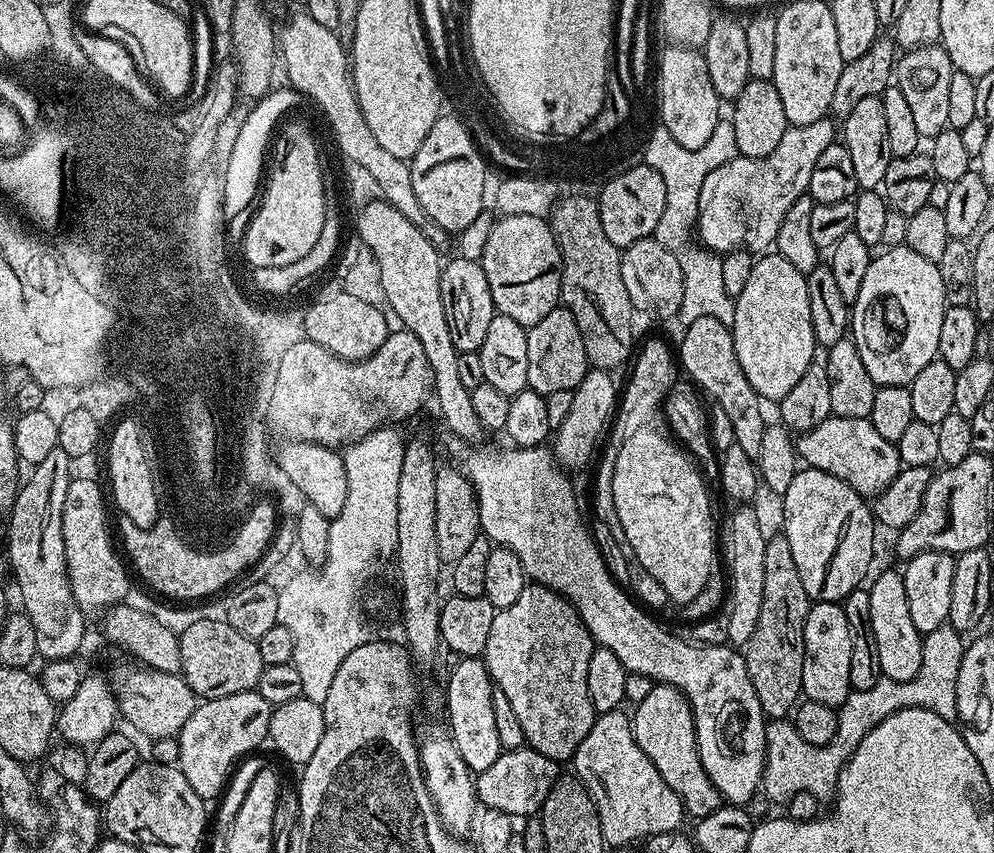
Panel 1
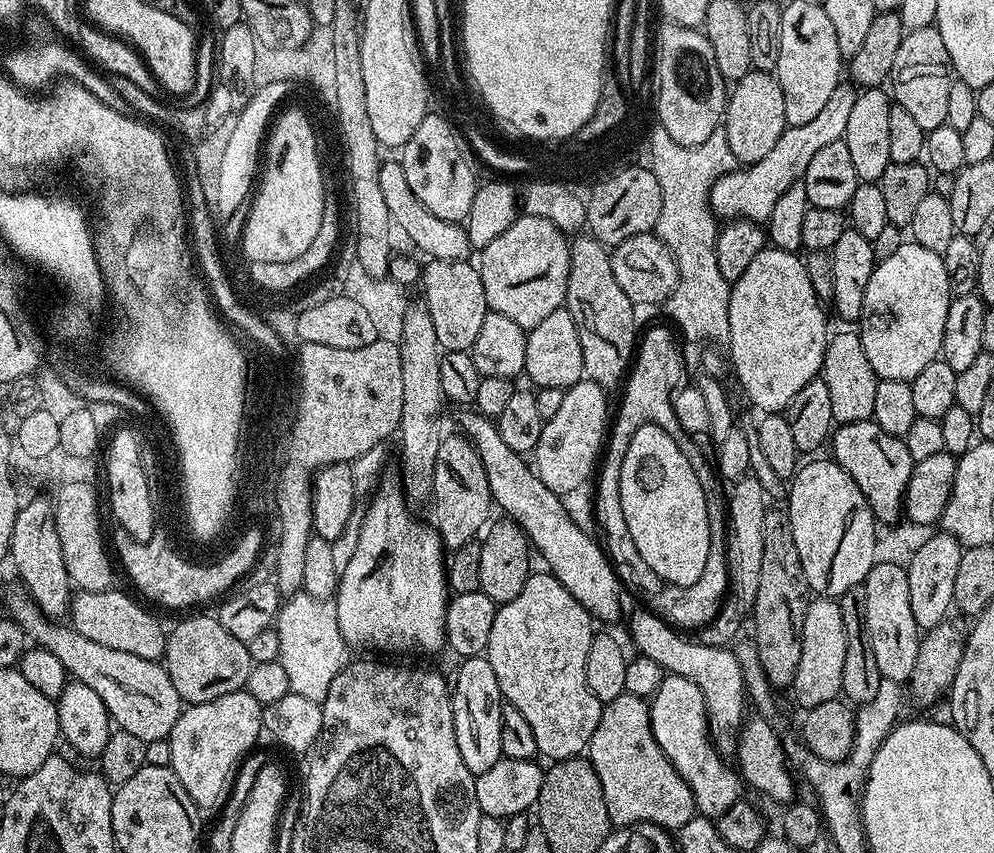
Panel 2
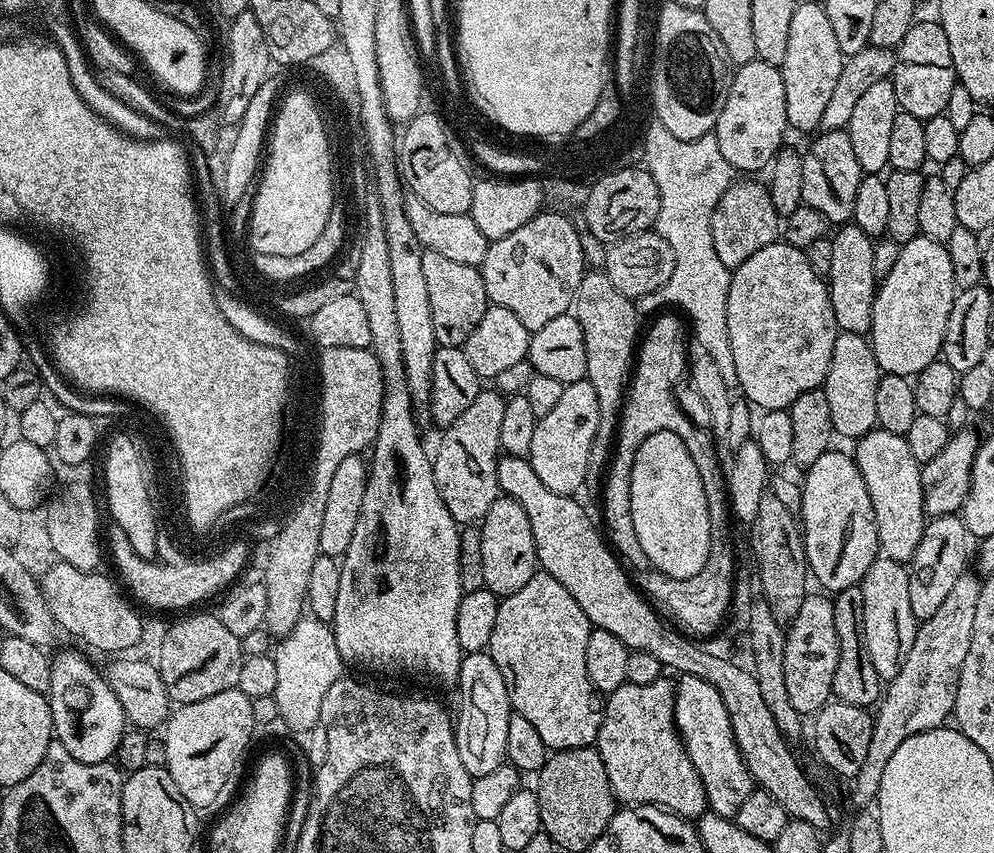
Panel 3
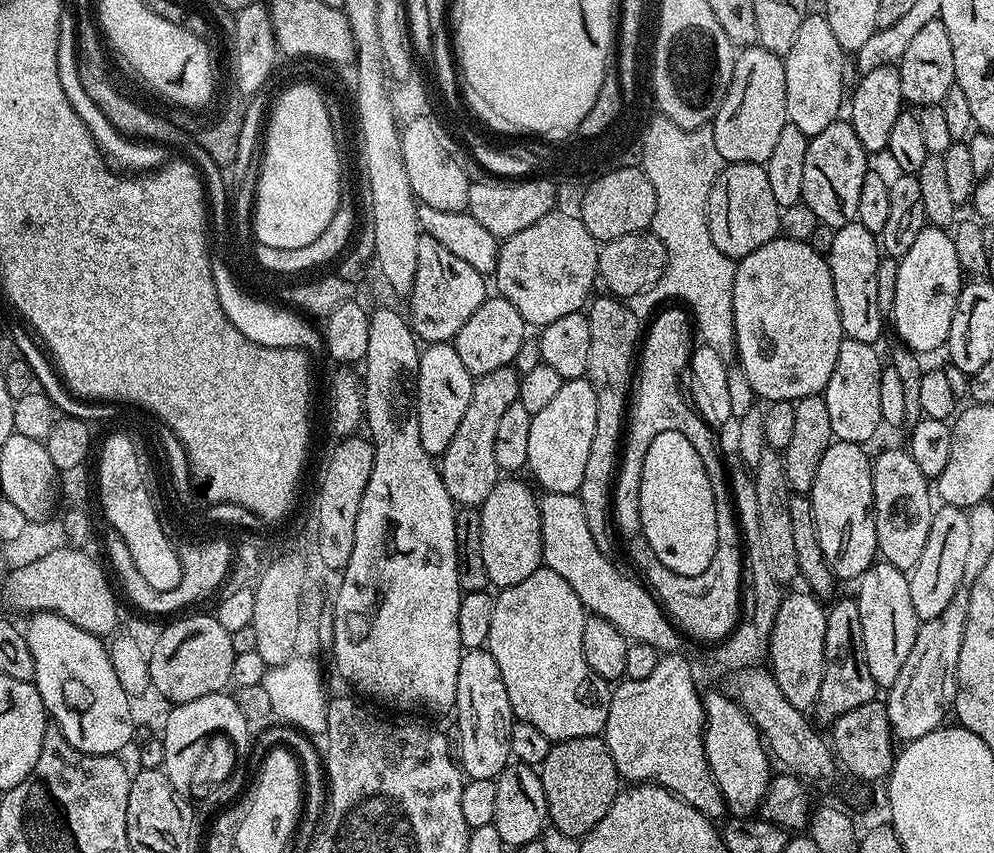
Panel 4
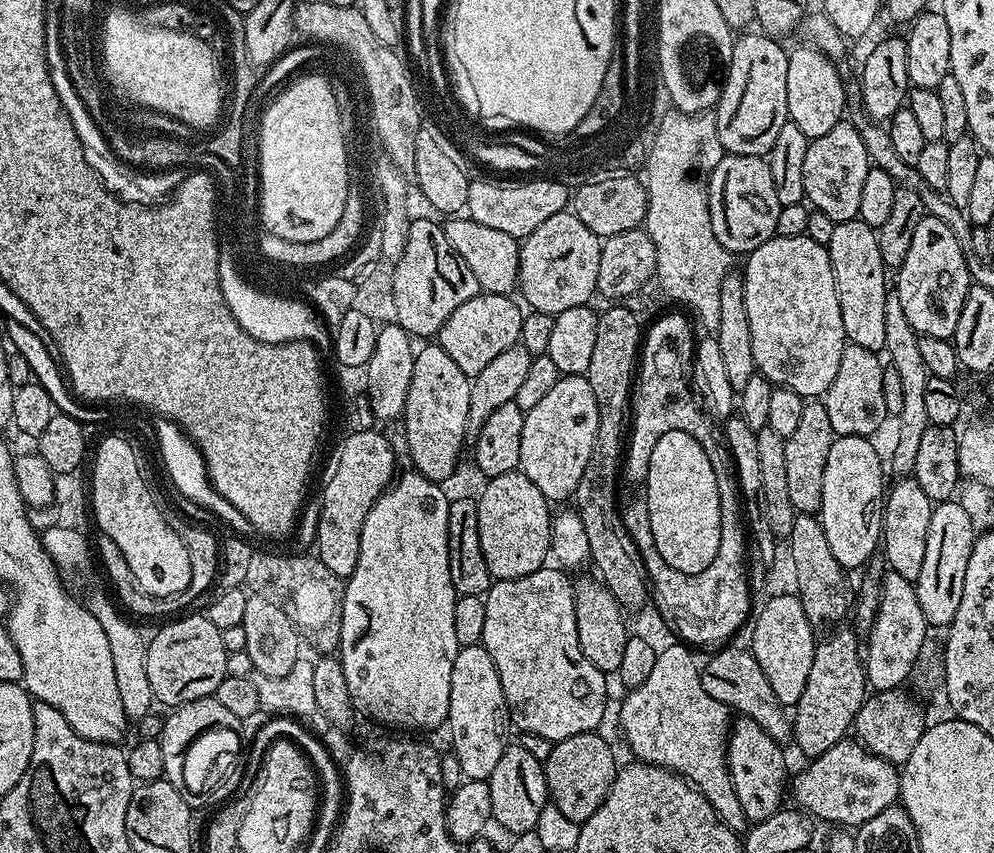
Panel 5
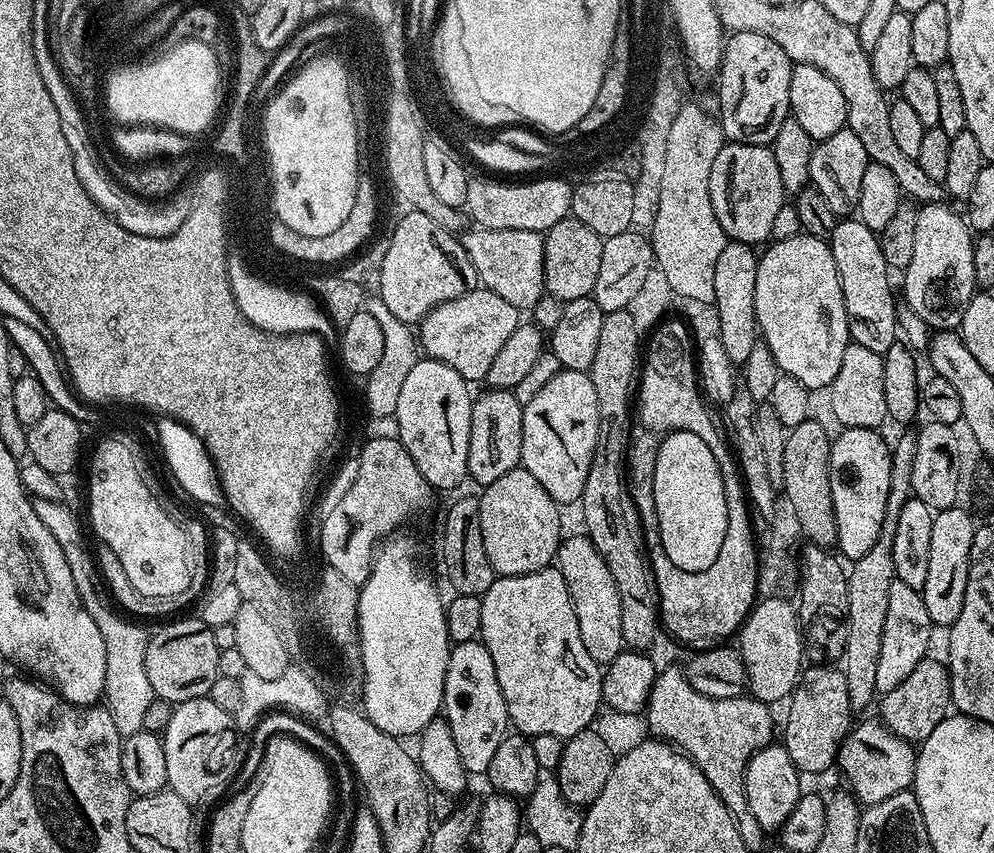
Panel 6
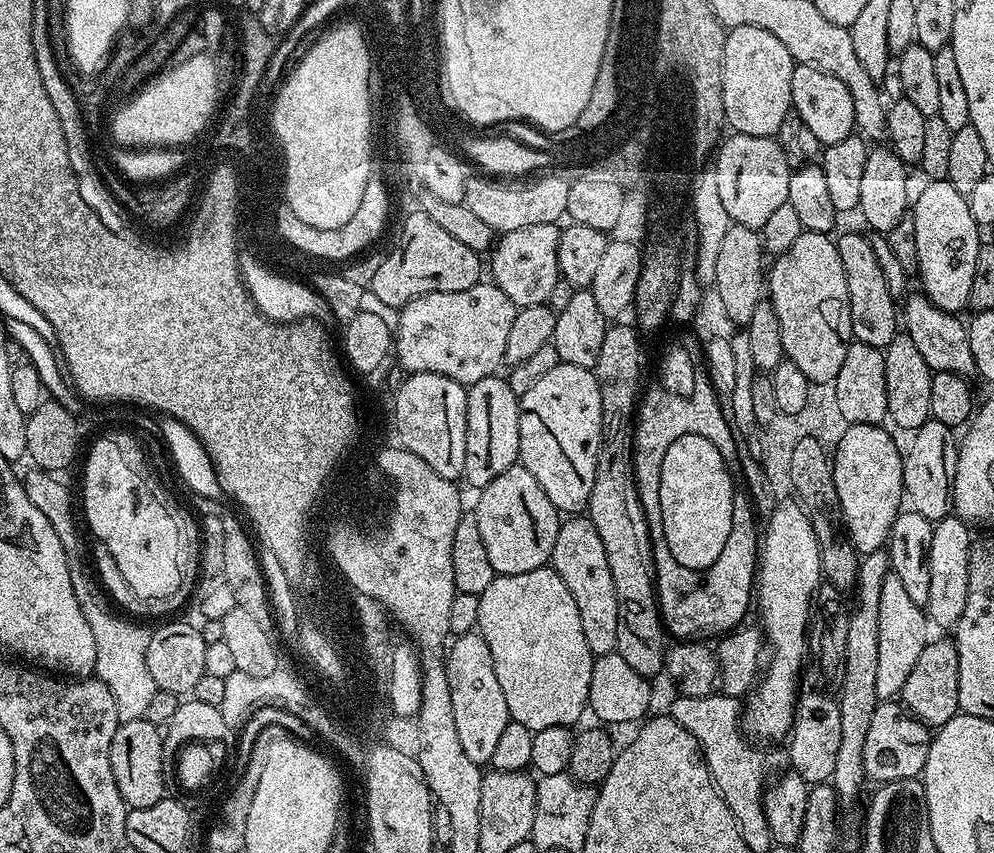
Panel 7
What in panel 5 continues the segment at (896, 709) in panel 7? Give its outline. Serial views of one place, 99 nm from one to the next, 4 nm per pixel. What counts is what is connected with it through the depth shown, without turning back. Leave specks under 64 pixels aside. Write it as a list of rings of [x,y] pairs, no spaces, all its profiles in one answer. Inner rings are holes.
[[[855,738],[840,740],[809,764],[812,765],[805,772],[791,777],[790,800],[817,821],[829,820],[836,824],[832,826],[859,826],[882,814],[882,810],[893,807],[900,799],[897,765],[868,752]]]

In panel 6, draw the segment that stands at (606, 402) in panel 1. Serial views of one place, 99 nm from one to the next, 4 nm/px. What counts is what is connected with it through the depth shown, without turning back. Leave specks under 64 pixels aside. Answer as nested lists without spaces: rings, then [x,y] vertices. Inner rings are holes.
[[[561,370],[554,378],[550,378],[550,382],[546,382],[546,386],[542,386],[541,392],[530,403],[524,405],[520,464],[530,470],[538,482],[542,482],[542,490],[546,490],[546,494],[550,494],[557,505],[575,505],[586,486],[586,474],[590,470],[597,438],[598,394],[594,394],[591,375],[588,372]]]

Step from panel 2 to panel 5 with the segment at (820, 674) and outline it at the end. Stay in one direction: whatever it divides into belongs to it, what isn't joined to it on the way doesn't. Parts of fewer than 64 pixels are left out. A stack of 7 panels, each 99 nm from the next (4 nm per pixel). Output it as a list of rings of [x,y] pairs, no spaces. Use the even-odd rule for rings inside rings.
[[[771,596],[758,608],[752,622],[754,634],[750,650],[758,666],[762,666],[766,682],[770,682],[781,704],[796,705],[798,698],[802,698],[802,690],[806,690],[806,678],[810,678],[810,666],[814,666],[814,650],[818,643],[817,633],[810,626],[810,618],[806,618],[806,610],[802,610],[799,596]]]

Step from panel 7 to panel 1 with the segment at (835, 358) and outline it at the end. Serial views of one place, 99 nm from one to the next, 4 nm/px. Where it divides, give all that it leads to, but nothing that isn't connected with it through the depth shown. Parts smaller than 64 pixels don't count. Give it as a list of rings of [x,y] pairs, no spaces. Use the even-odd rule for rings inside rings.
[[[764,254],[753,263],[750,279],[742,294],[735,296],[736,309],[731,324],[734,354],[742,365],[746,382],[765,401],[778,402],[790,394],[802,374],[817,359],[818,345],[810,322],[810,294],[806,294],[807,275],[779,254]]]

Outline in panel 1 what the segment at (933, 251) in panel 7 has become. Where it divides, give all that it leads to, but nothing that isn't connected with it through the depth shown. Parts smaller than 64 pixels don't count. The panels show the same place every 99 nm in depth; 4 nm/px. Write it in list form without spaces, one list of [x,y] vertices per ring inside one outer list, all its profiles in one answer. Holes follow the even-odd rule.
[[[906,246],[899,248],[884,248],[880,253],[873,255],[870,266],[866,266],[866,278],[862,278],[862,290],[858,290],[858,298],[850,304],[850,339],[858,346],[858,355],[862,358],[862,366],[866,366],[870,378],[878,386],[907,386],[927,364],[937,359],[938,333],[942,330],[942,314],[946,307],[944,291],[942,290],[942,274],[938,274],[938,266],[930,258],[922,258],[922,254],[914,254]]]

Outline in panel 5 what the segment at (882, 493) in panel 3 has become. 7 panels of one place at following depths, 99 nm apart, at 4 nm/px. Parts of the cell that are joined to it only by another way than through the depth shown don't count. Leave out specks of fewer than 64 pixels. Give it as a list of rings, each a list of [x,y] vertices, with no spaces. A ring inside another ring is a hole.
[[[900,478],[895,483],[893,488],[891,485],[887,489],[884,497],[884,517],[880,523],[882,556],[884,552],[884,560],[891,571],[902,574],[902,578],[915,582],[918,574],[922,574],[922,562],[926,559],[926,538],[930,534],[930,518],[934,502],[928,497],[926,490],[922,490],[922,486],[918,486],[918,482],[914,478]]]

